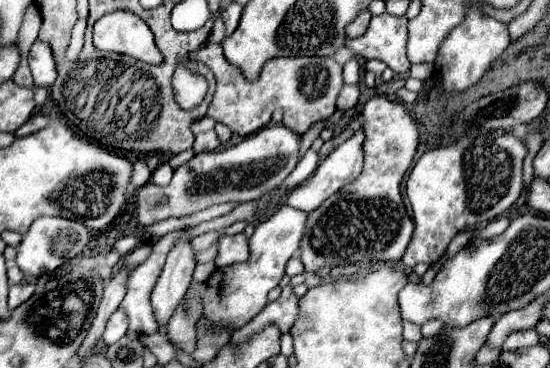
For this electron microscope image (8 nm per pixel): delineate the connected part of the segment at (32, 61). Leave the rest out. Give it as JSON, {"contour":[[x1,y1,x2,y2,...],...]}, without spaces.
{"contour":[[36,41,28,55,28,65,34,77,34,87,50,87,56,81,56,65,46,43]]}

